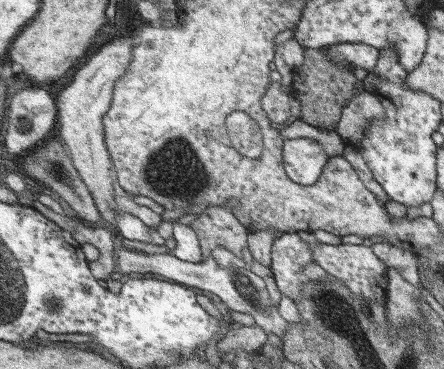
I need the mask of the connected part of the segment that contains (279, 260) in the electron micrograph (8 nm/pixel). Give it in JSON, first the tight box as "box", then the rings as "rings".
{"box":[270,232,312,301],"rings":[[[296,232],[285,233],[276,238],[270,269],[274,273],[280,293],[295,301],[301,295],[298,292],[300,284],[307,281],[306,276],[302,274],[302,267],[312,262],[312,250]]]}

